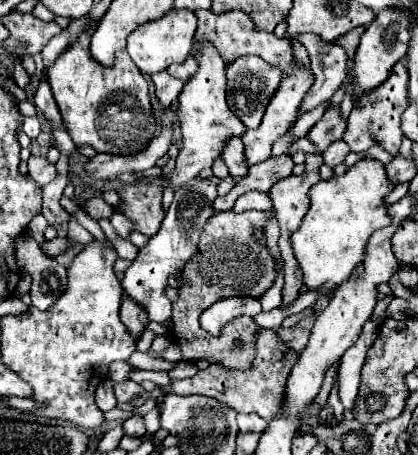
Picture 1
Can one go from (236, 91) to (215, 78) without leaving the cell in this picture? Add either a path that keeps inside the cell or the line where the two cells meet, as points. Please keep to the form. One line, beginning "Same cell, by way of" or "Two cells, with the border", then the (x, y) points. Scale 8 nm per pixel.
Two cells, with the border (226, 66), (227, 104), (233, 111), (233, 114), (248, 129)

